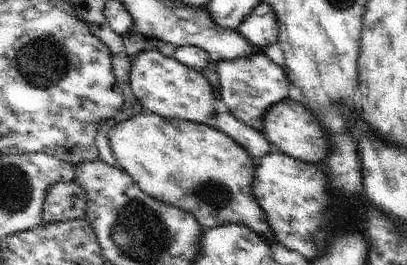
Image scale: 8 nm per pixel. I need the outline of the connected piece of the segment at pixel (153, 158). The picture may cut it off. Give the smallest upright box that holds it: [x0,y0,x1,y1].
[108,111,275,245]

